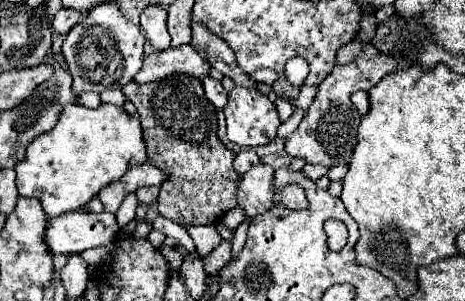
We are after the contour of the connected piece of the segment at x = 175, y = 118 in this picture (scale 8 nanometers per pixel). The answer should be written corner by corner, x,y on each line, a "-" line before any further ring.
171,75
171,79
161,79
143,85
125,85
121,89
125,97
137,107
141,115
143,141
147,147
149,161
167,171
171,177
163,183
159,193
159,215
169,217
181,225
208,225
221,219
223,213
235,207
235,185
239,183
239,175
233,171
235,153
227,151
225,145
217,137
217,113
213,103
203,93
201,79
187,79
185,75

